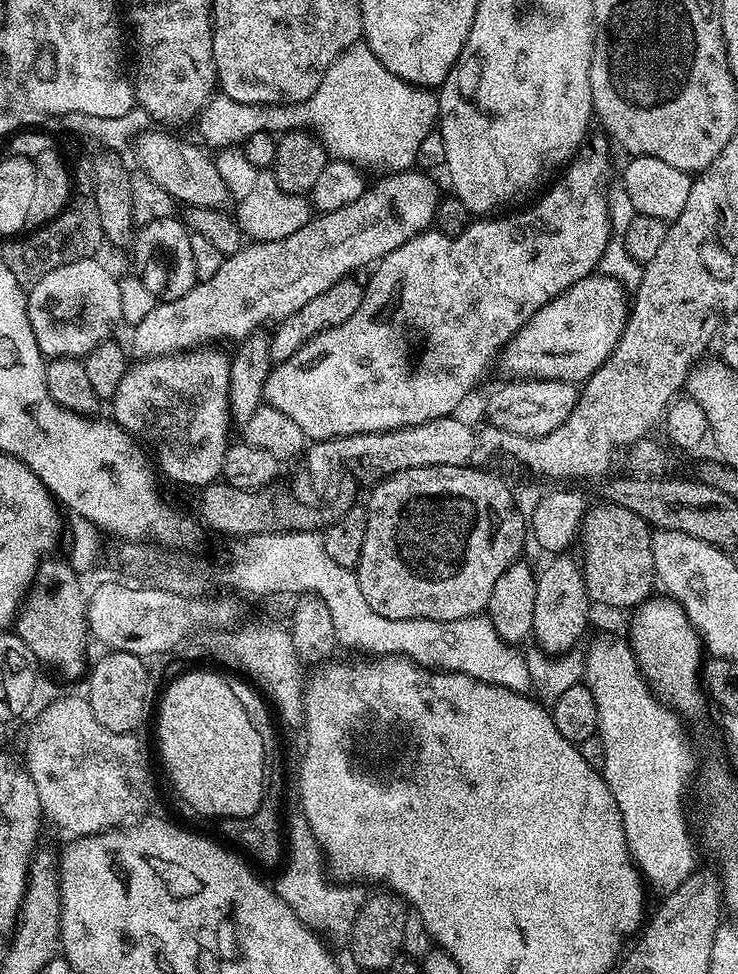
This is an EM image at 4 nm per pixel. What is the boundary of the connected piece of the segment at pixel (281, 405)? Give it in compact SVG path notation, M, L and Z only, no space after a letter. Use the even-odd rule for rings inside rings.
M600 135L601 137L594 136L591 137L592 145L590 145L590 140L587 146L579 149L575 159L563 169L562 175L551 185L553 188L533 208L528 208L525 212L516 212L513 216L500 214L495 218L473 219L471 221L473 224L465 232L458 233L457 236L447 236L444 232L436 232L437 230L422 232L410 242L398 246L398 250L394 250L389 256L385 256L375 265L376 273L373 274L372 281L366 284L366 291L358 310L354 310L354 314L350 318L346 318L346 322L328 329L327 332L319 332L312 340L307 340L293 356L279 361L271 369L264 383L264 400L267 407L282 410L282 414L294 418L294 422L300 427L302 434L312 442L337 440L343 436L357 436L367 432L392 432L395 428L413 428L443 416L453 415L457 411L455 408L475 390L476 383L487 374L488 367L491 364L493 367L497 363L500 353L504 351L512 335L534 313L542 310L542 306L546 306L546 302L550 302L555 296L562 294L574 282L593 275L597 271L602 254L613 236L612 220L608 217L608 196L604 193L604 179L608 176L609 141L603 135ZM404 324L408 328L416 327L420 331L421 338L424 339L424 353L420 356L421 364L416 364L413 368L404 364Z

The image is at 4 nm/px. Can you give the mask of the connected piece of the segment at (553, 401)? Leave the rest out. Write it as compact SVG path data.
M527 378L508 382L488 400L487 423L519 436L546 436L558 430L574 410L578 388L564 380L530 380Z

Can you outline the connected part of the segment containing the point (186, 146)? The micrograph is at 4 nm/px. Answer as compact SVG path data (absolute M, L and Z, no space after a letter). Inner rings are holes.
M148 130L135 138L134 147L136 146L136 160L140 163L137 164L139 171L154 178L154 182L158 182L158 186L162 186L166 194L170 194L173 200L189 209L223 209L223 204L228 200L228 184L224 181L219 166L203 152L205 149L199 143L191 144L188 140L170 136L166 133L169 131L160 131L164 132Z

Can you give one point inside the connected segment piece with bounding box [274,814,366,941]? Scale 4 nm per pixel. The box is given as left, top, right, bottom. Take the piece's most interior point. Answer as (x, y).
(304, 887)

